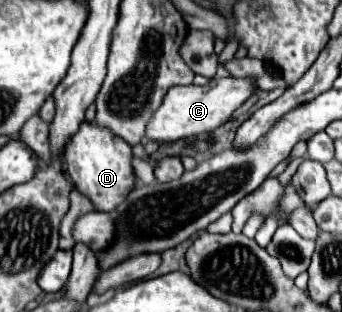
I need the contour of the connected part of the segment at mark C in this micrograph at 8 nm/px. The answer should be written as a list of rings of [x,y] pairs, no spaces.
[[[212,78],[206,86],[176,86],[170,88],[164,96],[160,108],[152,114],[146,126],[146,138],[156,142],[176,142],[182,138],[200,136],[204,132],[212,132],[220,124],[224,124],[232,112],[254,94],[256,84],[248,78]]]

